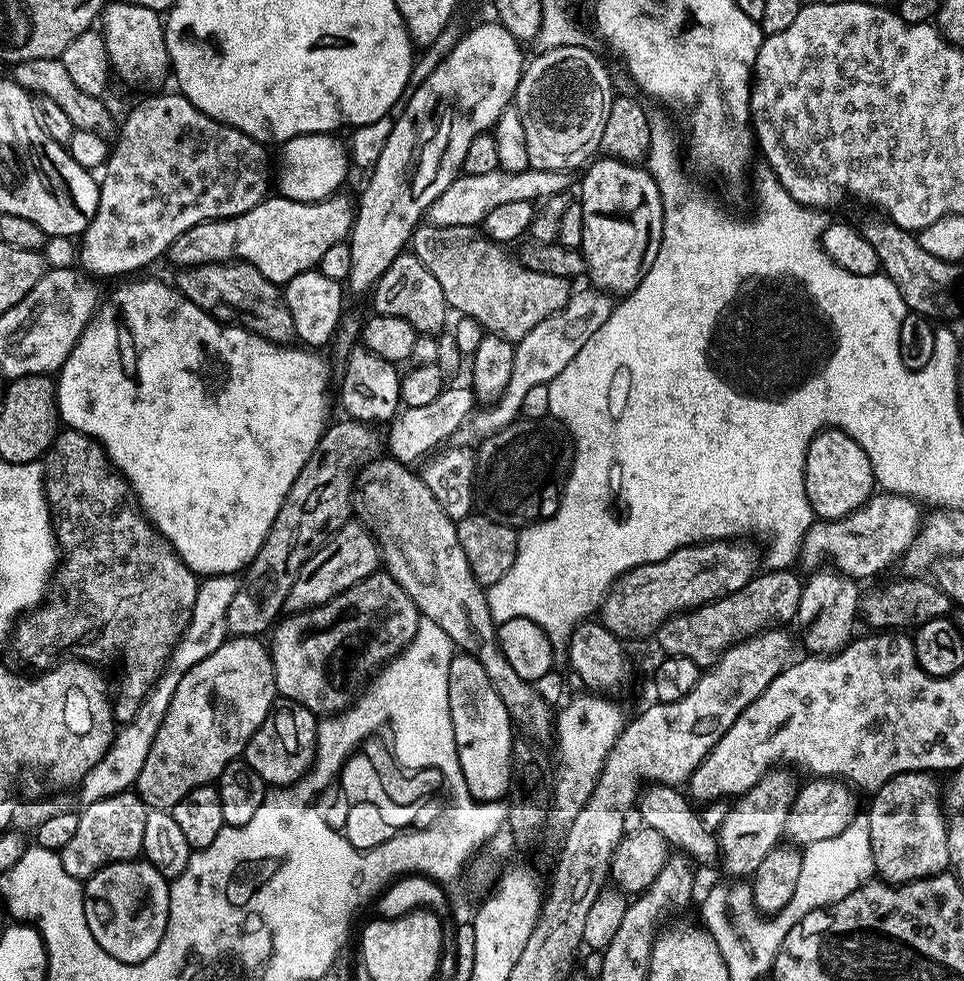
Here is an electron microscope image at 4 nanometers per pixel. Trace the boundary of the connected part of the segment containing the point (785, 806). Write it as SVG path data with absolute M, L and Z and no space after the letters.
M773 770L763 776L749 792L735 801L736 809L729 814L718 831L718 852L724 856L724 868L732 878L750 878L762 866L766 854L781 843L786 818L796 801L798 783L788 770Z

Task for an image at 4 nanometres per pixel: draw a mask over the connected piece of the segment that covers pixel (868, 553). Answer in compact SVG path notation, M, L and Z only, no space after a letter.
M885 491L873 494L849 516L813 523L811 530L800 541L799 563L804 563L808 570L816 570L827 562L837 572L843 572L857 582L864 582L867 576L876 576L895 560L897 563L907 552L920 532L920 508L921 505L910 496Z

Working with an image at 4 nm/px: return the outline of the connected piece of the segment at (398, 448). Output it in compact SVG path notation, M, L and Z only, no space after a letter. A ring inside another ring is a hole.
M445 387L434 402L426 406L410 406L404 408L399 414L392 417L390 427L386 432L386 448L389 448L391 459L412 466L417 462L423 461L430 453L439 449L452 435L459 433L467 425L474 411L474 397L471 387L452 388Z

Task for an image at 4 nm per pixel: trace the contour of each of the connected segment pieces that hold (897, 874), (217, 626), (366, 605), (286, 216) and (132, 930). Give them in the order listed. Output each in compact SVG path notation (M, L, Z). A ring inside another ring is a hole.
M903 772L890 778L871 797L872 805L866 809L870 822L870 846L874 854L875 875L889 884L909 884L927 876L939 876L948 868L946 815L940 809L942 788L936 785L937 777L931 772Z
M235 575L209 576L199 581L188 624L164 664L164 673L144 695L144 701L138 706L136 715L121 727L124 728L121 732L119 729L113 735L107 754L80 779L78 791L81 805L110 798L119 792L127 792L135 785L138 774L142 774L146 754L150 754L154 734L158 734L158 726L162 726L162 718L166 718L166 710L170 710L170 702L174 698L174 690L178 690L178 682L182 682L185 674L194 670L194 666L198 666L202 658L210 658L210 654L214 654L214 650L218 650L218 646L222 646L229 635L226 610L230 610L230 602L234 602L234 594L238 594L240 586L241 581Z
M384 570L372 572L362 582L350 586L342 594L319 604L317 608L285 615L270 632L270 651L277 693L283 699L298 702L306 706L306 710L317 714L339 713L349 703L348 688L344 684L336 685L328 677L328 671L343 662L344 651L360 652L361 658L368 660L372 670L379 669L385 662L393 660L399 652L404 651L404 647L414 638L421 619L410 594L406 594L406 590L402 590L402 586L398 586L398 582L394 582L394 578Z
M279 194L269 195L258 206L246 210L246 214L190 226L186 234L174 238L166 253L167 259L172 259L177 269L243 262L257 268L263 276L270 278L270 282L283 286L298 274L313 271L330 246L347 241L352 230L354 204L342 195L310 202L290 201Z
M143 858L122 860L98 870L82 884L82 903L84 905L84 923L90 934L96 938L98 946L106 950L114 958L127 964L137 964L154 950L158 950L158 942L162 942L162 934L166 934L166 926L170 918L170 882L154 865Z

